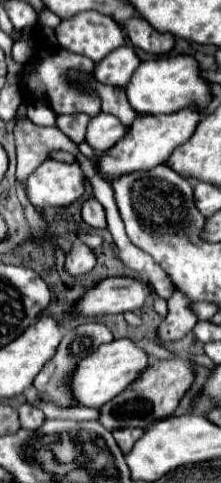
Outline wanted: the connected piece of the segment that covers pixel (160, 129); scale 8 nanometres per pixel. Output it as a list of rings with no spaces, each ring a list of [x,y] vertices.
[[[187,107],[169,115],[137,115],[137,119],[133,121],[131,129],[125,133],[125,137],[107,151],[107,155],[103,155],[99,159],[99,171],[111,181],[113,177],[119,177],[121,173],[133,173],[133,171],[149,171],[159,163],[165,163],[169,159],[169,155],[173,153],[173,149],[181,143],[185,143],[197,123],[201,121],[201,113],[197,107]]]

